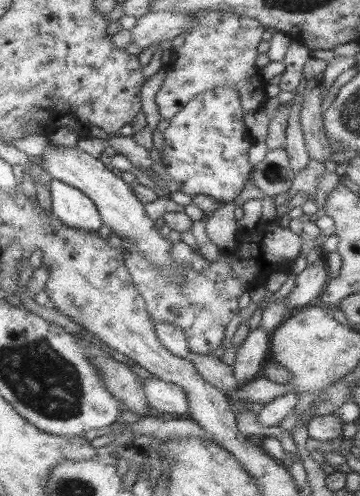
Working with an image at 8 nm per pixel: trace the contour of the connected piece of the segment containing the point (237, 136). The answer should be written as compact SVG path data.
M215 87L195 95L185 103L185 106L169 119L168 127L162 132L163 147L161 148L161 166L169 180L175 182L177 190L189 196L209 196L213 200L231 203L243 190L243 184L248 180L251 165L248 162L247 151L251 144L243 124L243 111L239 104L239 95L235 87Z

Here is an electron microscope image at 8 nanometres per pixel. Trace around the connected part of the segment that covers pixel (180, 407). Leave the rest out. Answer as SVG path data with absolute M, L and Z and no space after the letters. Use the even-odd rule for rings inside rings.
M155 377L143 379L142 392L147 405L166 416L182 418L188 412L185 392L171 382L164 382Z

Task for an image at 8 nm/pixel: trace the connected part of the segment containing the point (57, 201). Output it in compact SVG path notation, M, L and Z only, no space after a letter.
M60 180L49 182L51 213L61 220L67 228L77 230L95 230L102 225L101 216L95 204L79 189Z

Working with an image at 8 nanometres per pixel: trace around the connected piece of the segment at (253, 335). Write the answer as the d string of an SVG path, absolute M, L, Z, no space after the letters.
M256 327L249 331L238 347L233 362L232 376L238 384L248 383L257 378L267 360L270 337L263 329Z

